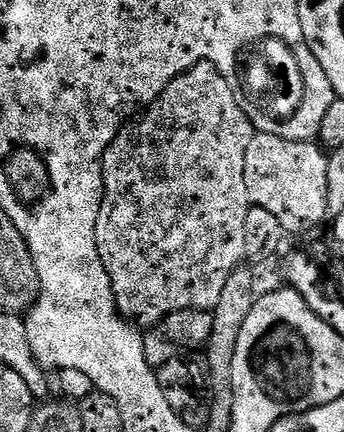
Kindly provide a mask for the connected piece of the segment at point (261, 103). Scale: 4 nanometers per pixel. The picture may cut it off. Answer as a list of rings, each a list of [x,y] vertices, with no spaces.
[[[252,36],[252,40],[244,40],[232,56],[232,72],[236,72],[236,80],[228,80],[230,90],[234,90],[234,98],[238,98],[253,126],[272,120],[272,124],[280,124],[280,128],[284,128],[284,124],[296,120],[296,112],[304,108],[308,80],[304,80],[300,59],[290,46],[286,46],[283,36]]]

